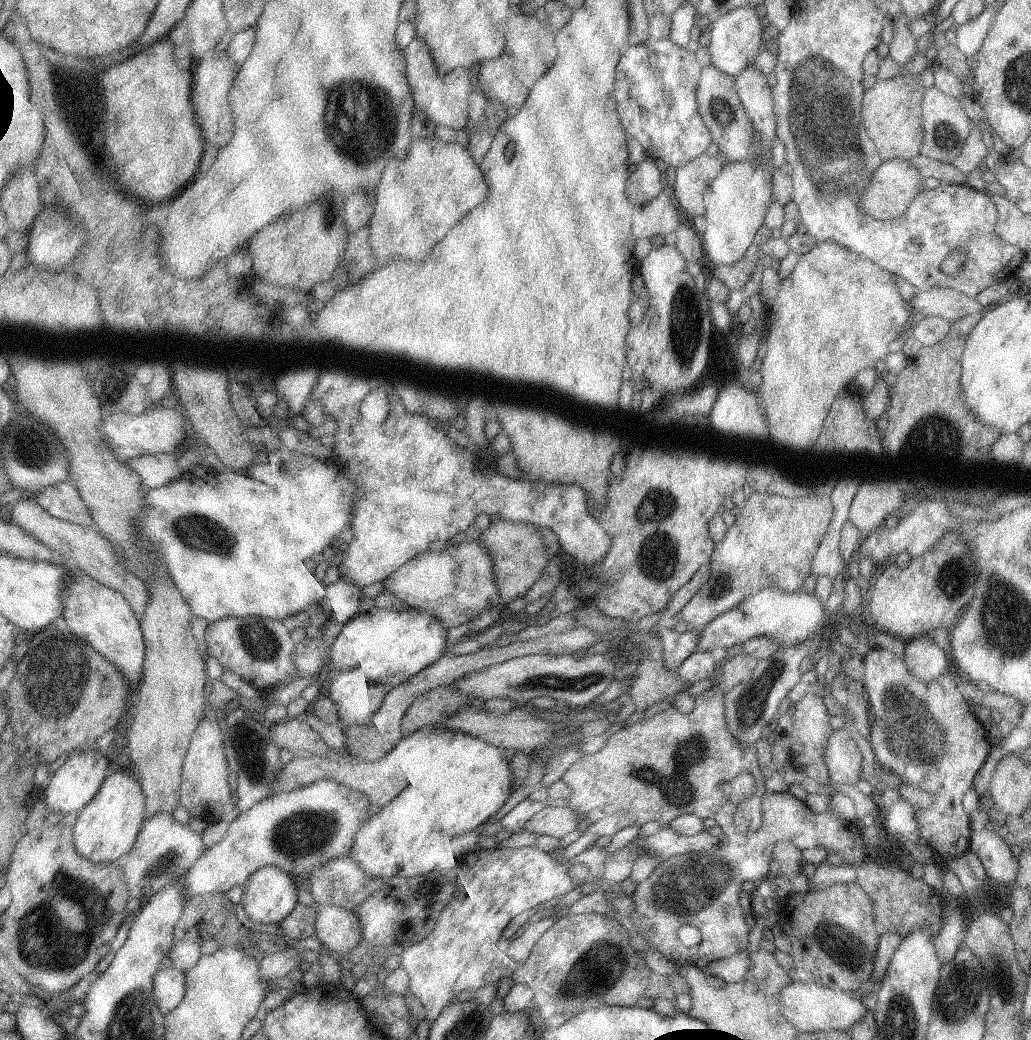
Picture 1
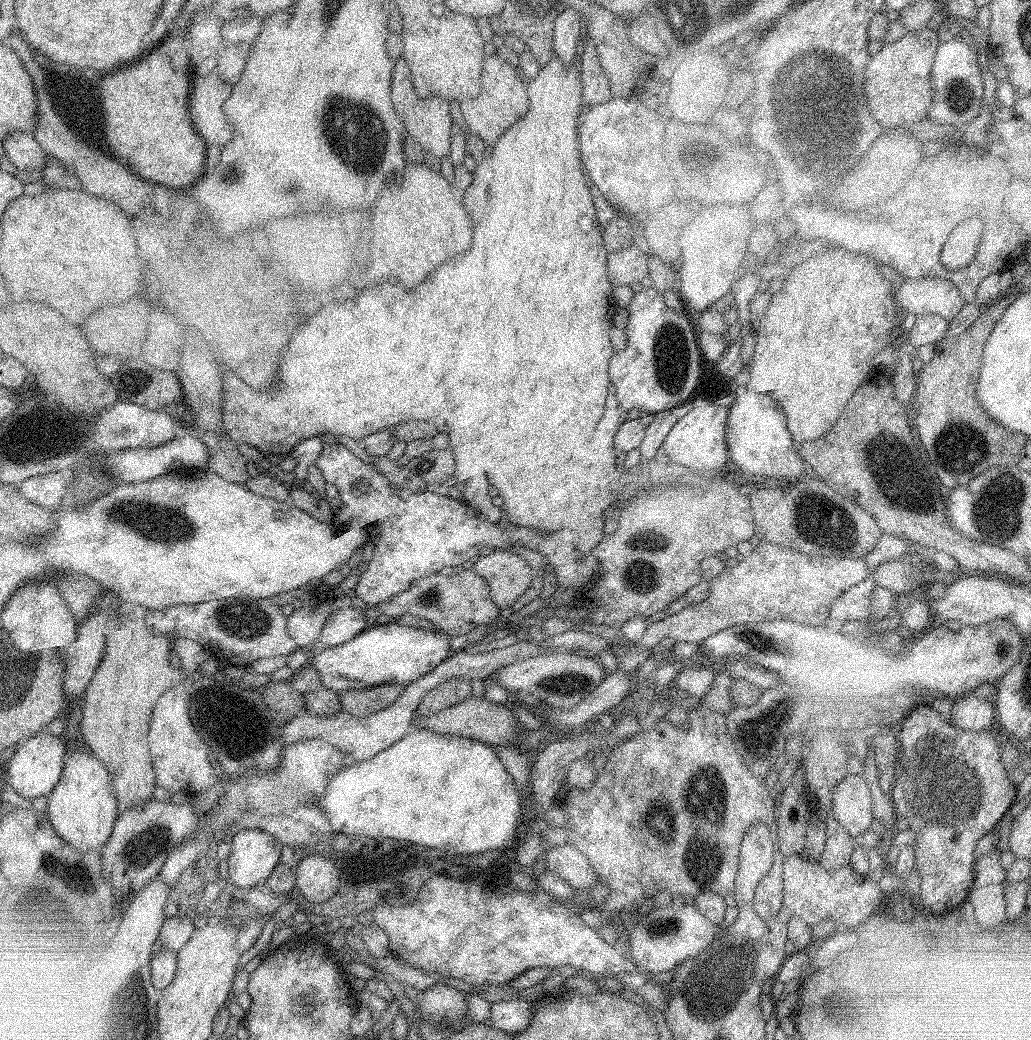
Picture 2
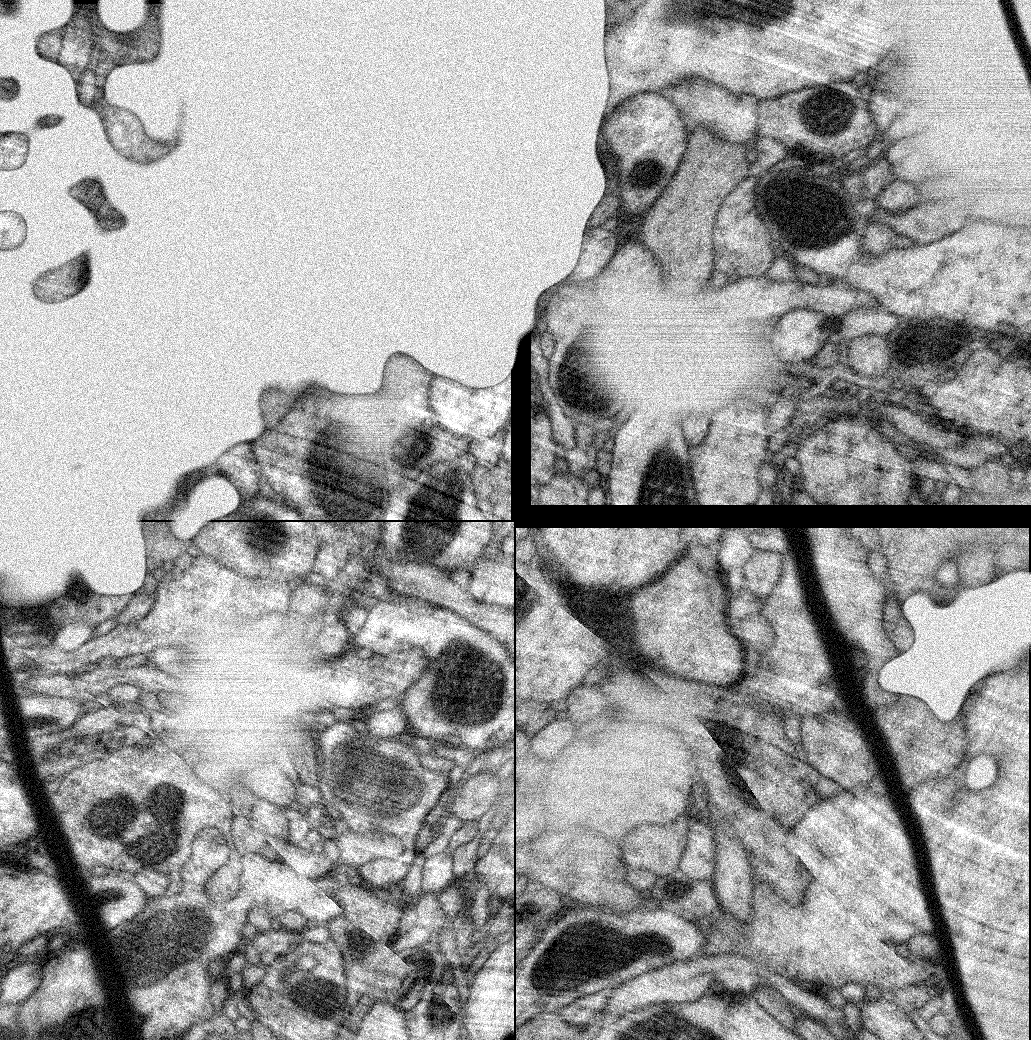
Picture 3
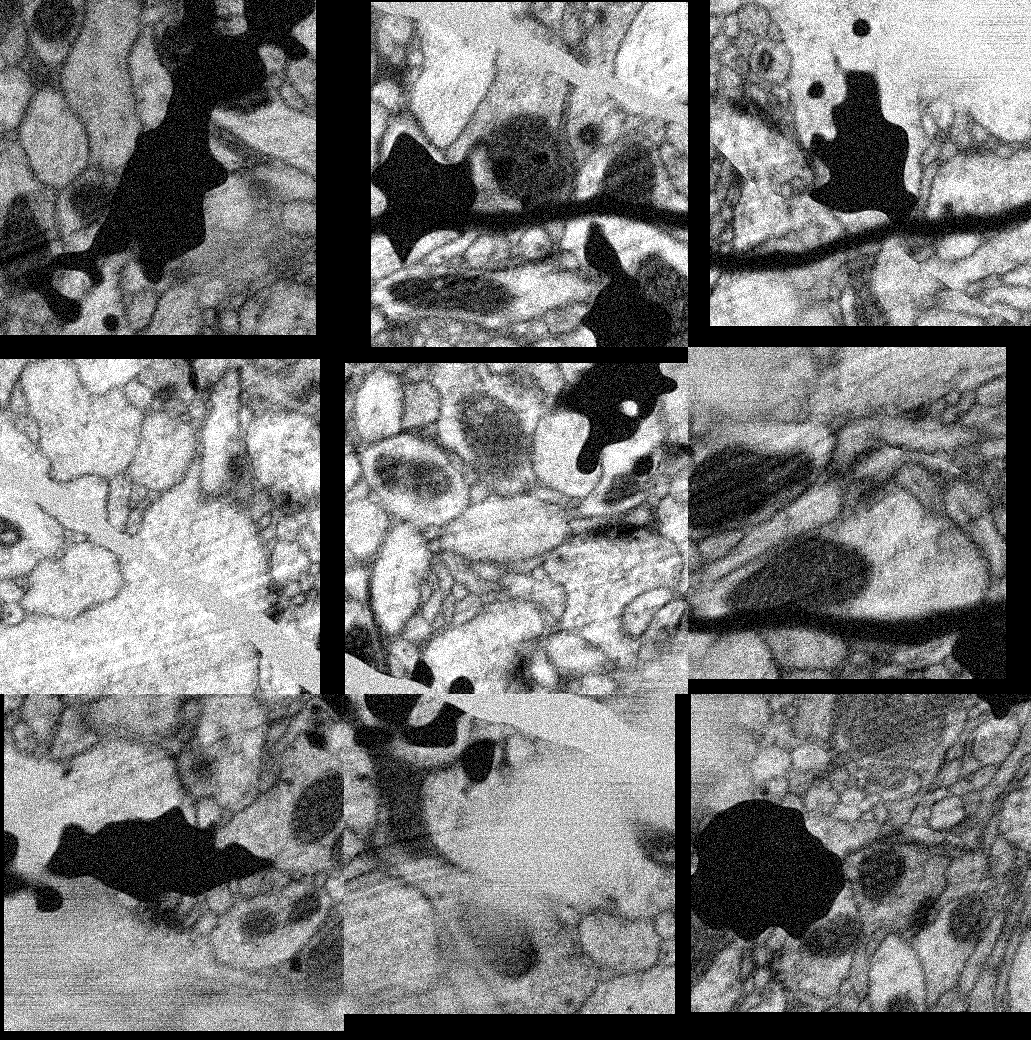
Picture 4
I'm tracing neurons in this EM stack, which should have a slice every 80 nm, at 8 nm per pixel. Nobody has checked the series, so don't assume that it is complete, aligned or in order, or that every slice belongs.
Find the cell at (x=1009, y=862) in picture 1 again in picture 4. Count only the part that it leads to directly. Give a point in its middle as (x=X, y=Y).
(x=948, y=814)

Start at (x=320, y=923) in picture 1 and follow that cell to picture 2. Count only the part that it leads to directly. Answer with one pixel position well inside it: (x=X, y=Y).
(x=316, y=877)

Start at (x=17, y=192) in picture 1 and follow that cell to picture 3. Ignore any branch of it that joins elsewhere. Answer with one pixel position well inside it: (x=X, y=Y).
(x=588, y=703)

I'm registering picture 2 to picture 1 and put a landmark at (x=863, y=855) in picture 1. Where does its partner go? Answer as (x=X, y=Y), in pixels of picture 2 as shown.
(x=867, y=913)

